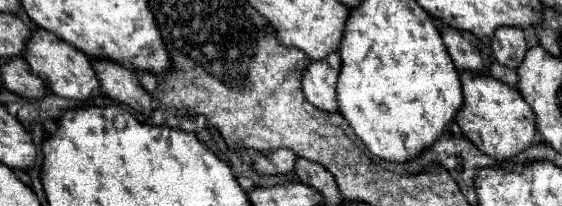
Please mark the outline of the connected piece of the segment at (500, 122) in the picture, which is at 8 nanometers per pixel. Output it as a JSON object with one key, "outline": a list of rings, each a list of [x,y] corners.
{"outline":[[[460,72],[464,90],[464,108],[458,112],[456,122],[464,136],[476,144],[484,154],[496,160],[512,160],[516,154],[524,152],[536,142],[536,114],[528,108],[522,94],[504,82],[498,82],[490,74],[470,74]]]}

